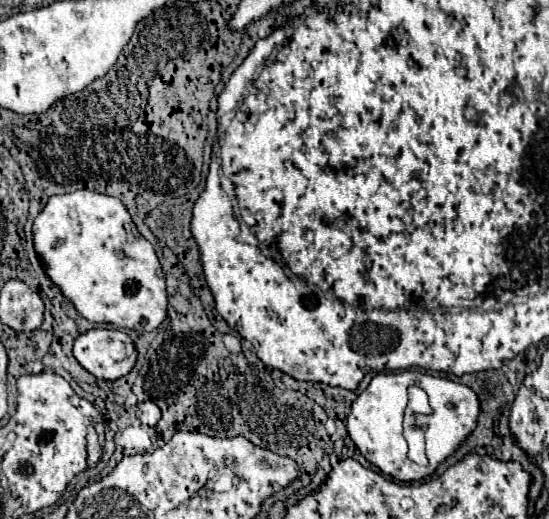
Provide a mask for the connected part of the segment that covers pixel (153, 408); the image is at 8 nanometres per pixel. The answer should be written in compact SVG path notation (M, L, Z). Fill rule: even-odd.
M144 401L138 405L138 419L148 425L148 427L154 427L158 421L160 421L160 407L154 403L154 401Z

